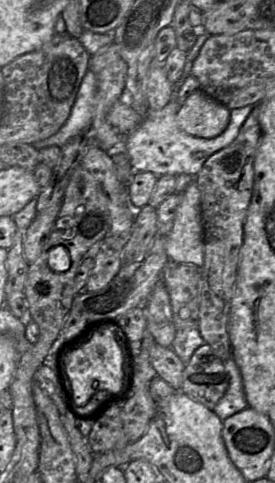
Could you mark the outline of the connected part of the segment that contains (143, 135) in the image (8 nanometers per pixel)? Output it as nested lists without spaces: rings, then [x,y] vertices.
[[[203,33],[197,37],[193,47],[189,50],[182,76],[175,83],[174,97],[161,110],[149,111],[142,123],[125,139],[125,151],[135,172],[151,172],[157,177],[163,175],[189,174],[196,177],[206,160],[214,153],[229,146],[238,136],[244,122],[252,113],[254,106],[248,105],[242,108],[230,110],[230,122],[226,130],[219,136],[211,139],[198,138],[182,131],[176,122],[176,115],[180,109],[176,95],[185,79],[191,75],[193,63],[197,58],[203,44],[211,34]]]

